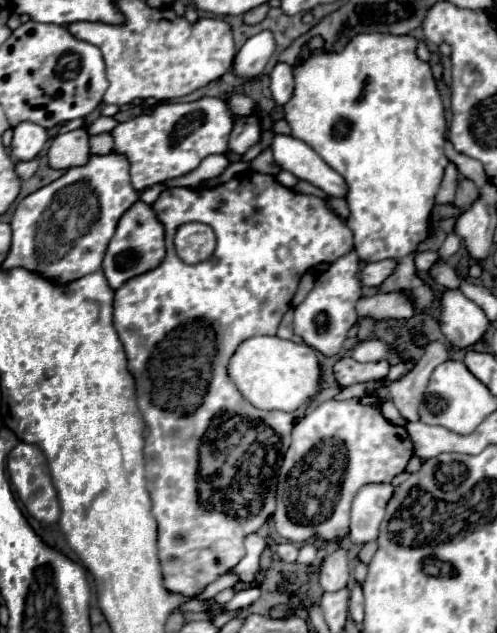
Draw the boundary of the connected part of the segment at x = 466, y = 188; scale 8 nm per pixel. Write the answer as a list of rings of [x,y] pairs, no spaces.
[[[461,179],[457,197],[455,197],[455,205],[461,209],[467,209],[467,205],[471,205],[471,201],[475,201],[475,197],[479,197],[479,187],[469,179]]]

